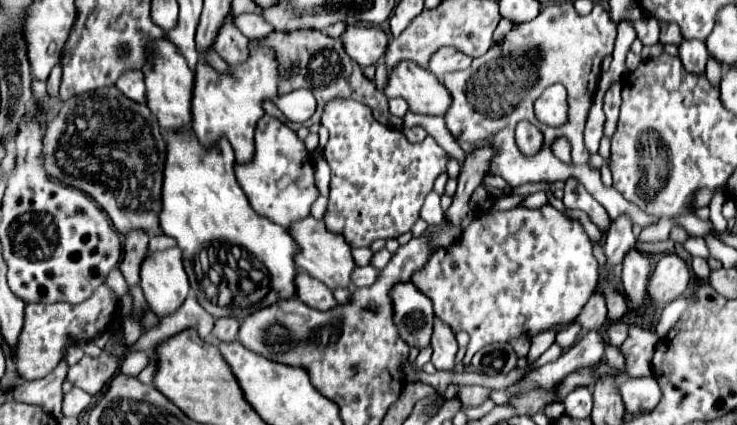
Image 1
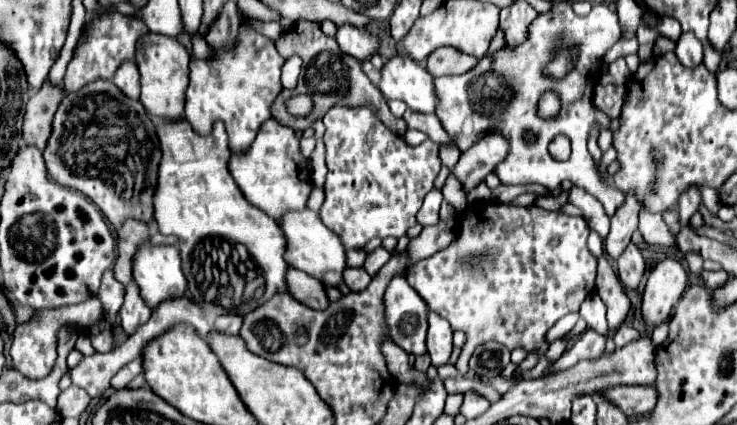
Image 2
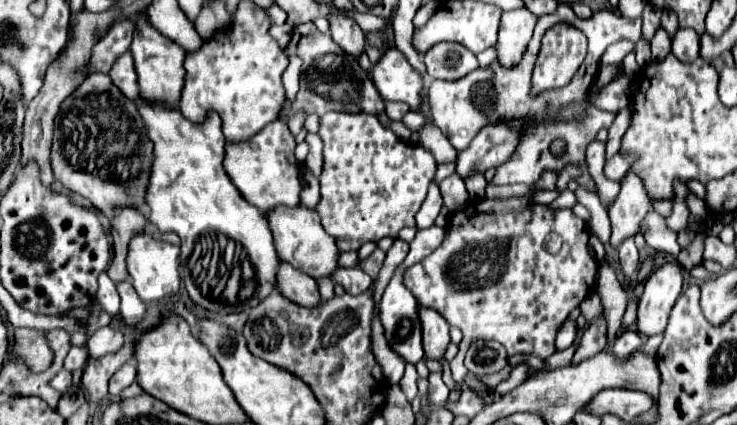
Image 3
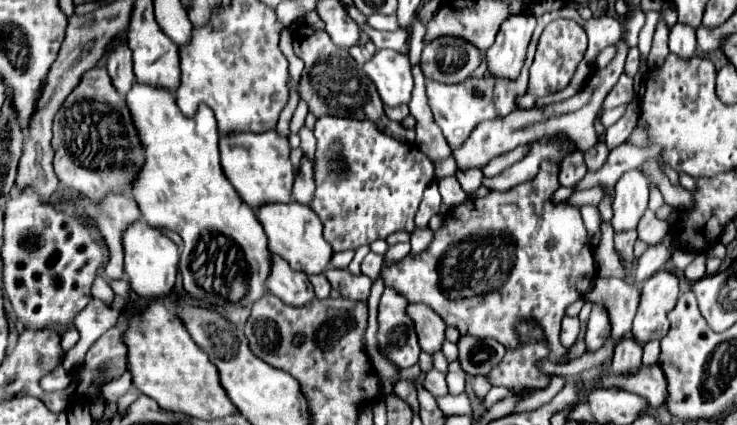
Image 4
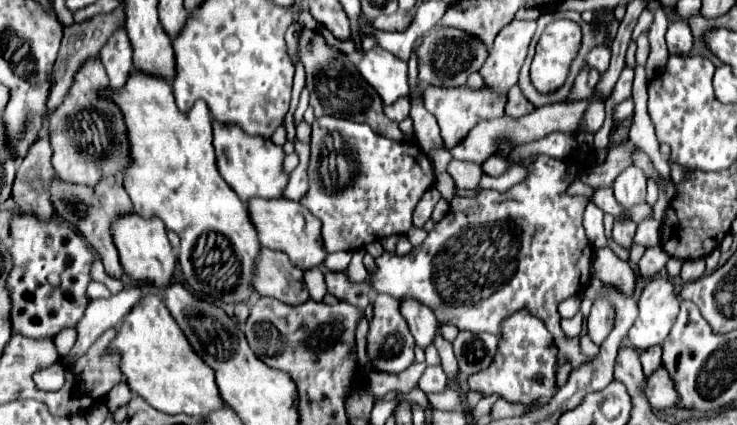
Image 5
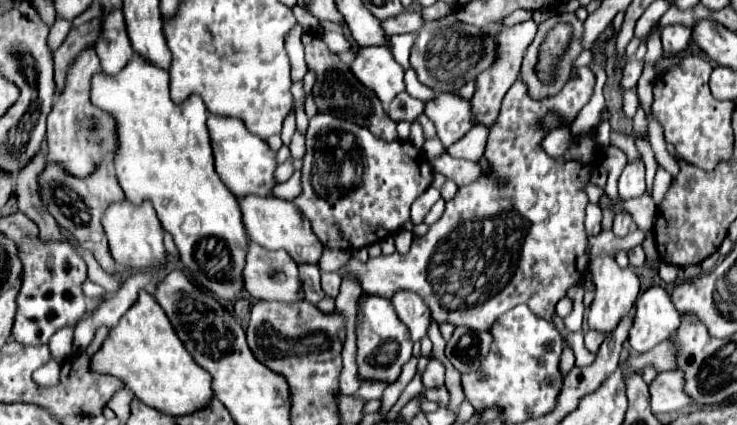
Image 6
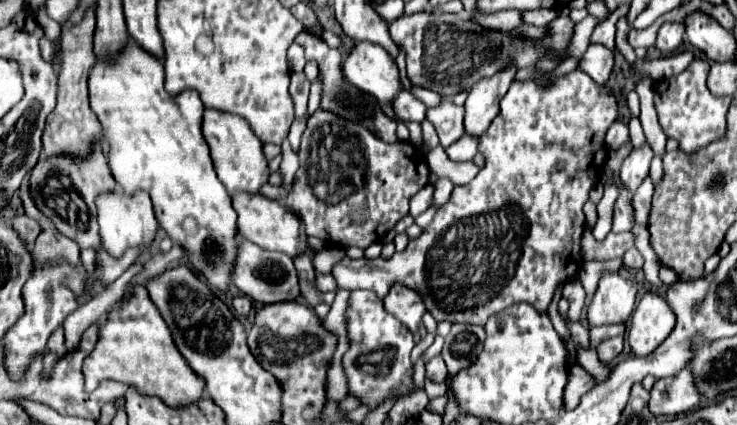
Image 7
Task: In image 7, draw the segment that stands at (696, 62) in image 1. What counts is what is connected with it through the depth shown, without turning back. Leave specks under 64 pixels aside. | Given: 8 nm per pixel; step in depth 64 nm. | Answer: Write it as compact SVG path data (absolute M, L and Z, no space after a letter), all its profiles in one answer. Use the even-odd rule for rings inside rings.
M666 22L658 30L654 46L662 54L670 54L670 52L674 52L682 44L682 40L684 40L684 26L676 24L676 22Z

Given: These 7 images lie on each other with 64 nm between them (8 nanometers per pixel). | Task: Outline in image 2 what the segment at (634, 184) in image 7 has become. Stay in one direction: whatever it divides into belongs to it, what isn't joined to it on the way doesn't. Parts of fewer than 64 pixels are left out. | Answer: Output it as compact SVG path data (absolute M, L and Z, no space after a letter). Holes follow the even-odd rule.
M626 194L624 206L620 206L620 210L616 210L616 214L612 216L610 234L604 240L604 248L612 258L618 258L630 244L630 238L638 228L638 216L642 210L644 206L640 206L636 194Z

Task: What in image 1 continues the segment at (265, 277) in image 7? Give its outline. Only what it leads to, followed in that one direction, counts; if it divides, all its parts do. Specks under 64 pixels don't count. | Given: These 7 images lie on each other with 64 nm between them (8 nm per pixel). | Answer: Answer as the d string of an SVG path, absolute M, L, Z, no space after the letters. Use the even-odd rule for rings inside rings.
M298 272L294 282L296 282L296 298L302 300L306 306L314 310L330 310L338 304L328 286L324 286L320 280Z

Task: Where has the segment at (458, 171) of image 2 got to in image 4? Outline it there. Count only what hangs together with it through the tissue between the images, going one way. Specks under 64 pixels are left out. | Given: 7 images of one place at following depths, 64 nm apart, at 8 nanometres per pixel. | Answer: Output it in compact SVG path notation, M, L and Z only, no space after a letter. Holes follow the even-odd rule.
M622 38L616 44L616 56L612 58L612 62L604 68L604 70L596 70L594 78L588 80L588 84L580 90L580 94L564 100L564 102L554 102L552 106L534 106L530 110L518 110L512 112L504 118L494 118L494 120L486 120L480 122L480 126L476 126L476 130L472 130L472 134L468 136L468 142L464 142L464 146L452 150L452 156L456 158L456 164L466 170L466 168L482 168L486 166L494 156L500 156L520 144L532 144L536 138L544 138L544 136L554 136L554 134L566 134L570 140L574 140L578 144L580 152L588 152L596 142L598 142L598 134L592 126L594 116L600 112L604 98L608 96L608 92L614 88L614 84L618 82L620 74L624 72L624 60L628 54L628 44Z

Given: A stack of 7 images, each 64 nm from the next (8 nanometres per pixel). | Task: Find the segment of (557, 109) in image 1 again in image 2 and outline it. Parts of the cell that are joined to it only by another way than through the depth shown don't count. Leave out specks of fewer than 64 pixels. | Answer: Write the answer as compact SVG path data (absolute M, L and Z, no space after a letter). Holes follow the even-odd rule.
M546 92L542 98L540 98L540 106L538 106L538 114L542 118L554 118L560 110L560 100L554 92Z

